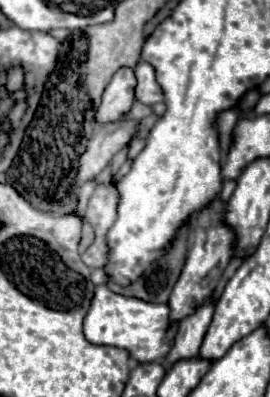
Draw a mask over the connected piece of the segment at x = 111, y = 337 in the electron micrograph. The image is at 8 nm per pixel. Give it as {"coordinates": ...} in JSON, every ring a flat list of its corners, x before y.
{"coordinates":[[96,286,92,306,84,318,84,334,88,342,124,348,138,362,164,360,170,352,170,346,174,344,174,336,178,332,176,328,178,322,170,320,168,304,142,302,140,298,116,294,108,286]]}

